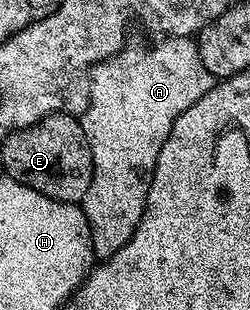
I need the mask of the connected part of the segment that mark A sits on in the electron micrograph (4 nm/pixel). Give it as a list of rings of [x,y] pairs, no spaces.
[[[168,36],[149,52],[144,48],[125,47],[111,60],[97,64],[91,77],[88,107],[82,113],[82,123],[90,142],[92,177],[82,207],[90,222],[93,253],[100,260],[109,260],[114,253],[122,250],[122,246],[126,246],[126,242],[130,242],[142,218],[162,142],[166,142],[176,119],[212,88],[214,78],[202,62],[197,41],[186,36]]]

